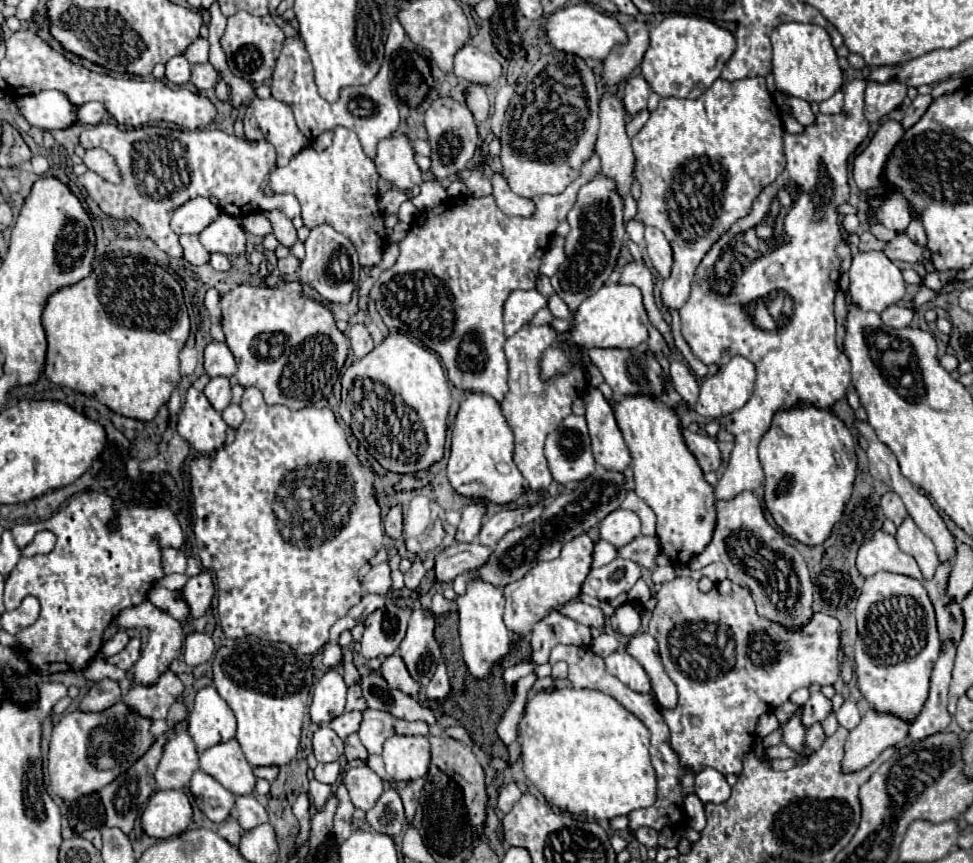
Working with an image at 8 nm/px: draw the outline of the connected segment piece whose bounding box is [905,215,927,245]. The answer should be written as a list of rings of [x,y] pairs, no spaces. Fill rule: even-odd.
[[[915,215],[913,219],[911,219],[911,223],[909,223],[909,227],[907,227],[907,231],[905,231],[913,241],[917,241],[919,245],[925,245],[927,243],[927,237],[925,237],[925,229],[923,229],[923,223],[921,223],[921,219]]]

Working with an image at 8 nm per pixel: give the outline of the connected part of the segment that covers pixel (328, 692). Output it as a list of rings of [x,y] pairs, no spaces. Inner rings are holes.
[[[329,669],[315,685],[311,703],[311,721],[317,725],[325,725],[333,717],[341,715],[345,709],[345,695],[347,685],[343,681],[343,675],[339,675],[335,669]]]

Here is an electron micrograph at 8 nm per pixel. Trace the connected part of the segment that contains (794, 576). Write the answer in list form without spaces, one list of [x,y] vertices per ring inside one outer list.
[[[743,491],[731,501],[717,503],[717,529],[713,541],[701,555],[695,555],[689,561],[689,567],[691,571],[699,571],[713,561],[723,561],[727,565],[729,579],[751,591],[759,615],[789,629],[807,623],[813,615],[813,583],[807,563],[801,553],[767,523],[761,501],[751,491]]]

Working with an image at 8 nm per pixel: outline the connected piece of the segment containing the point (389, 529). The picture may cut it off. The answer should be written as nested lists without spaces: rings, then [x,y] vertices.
[[[399,505],[391,507],[391,511],[385,517],[385,533],[393,539],[401,539],[403,533],[403,511]]]

